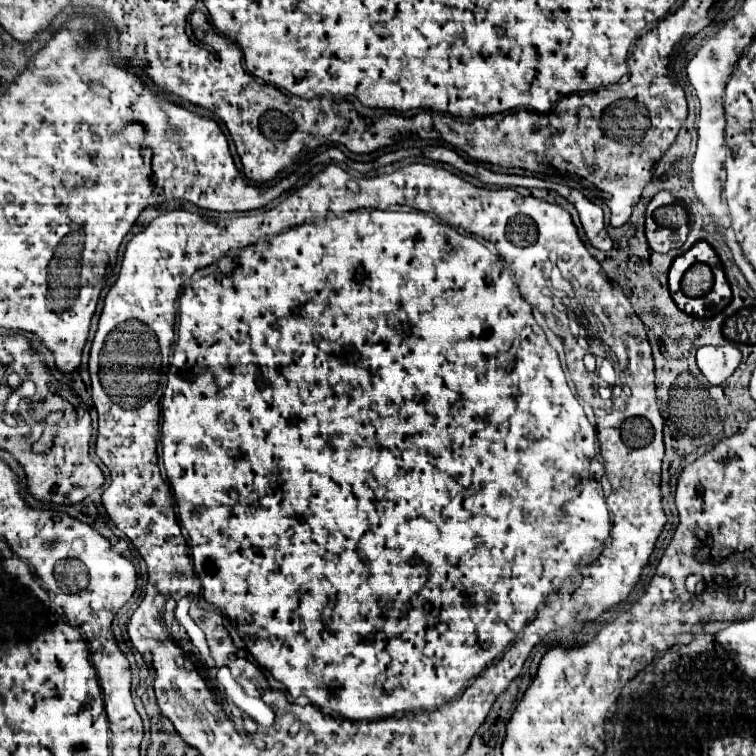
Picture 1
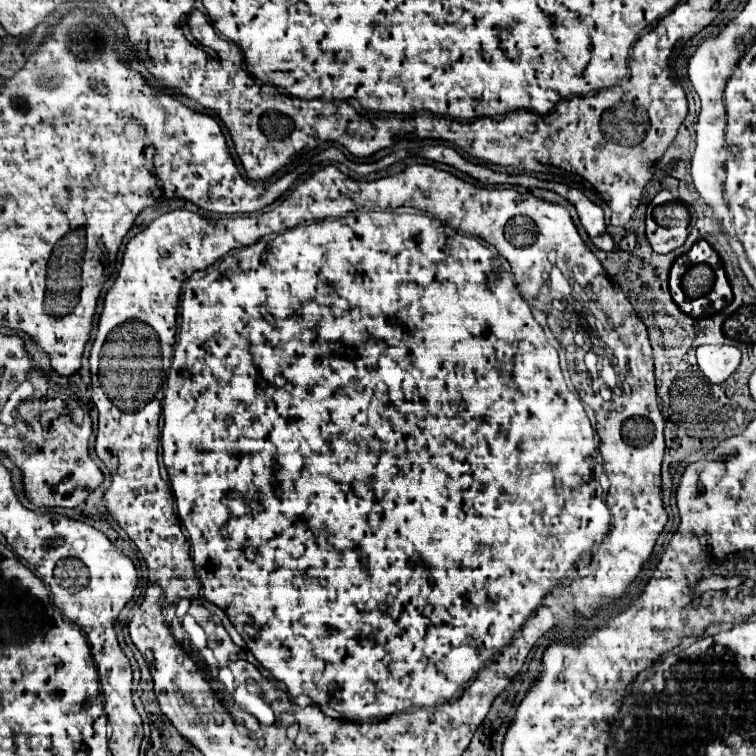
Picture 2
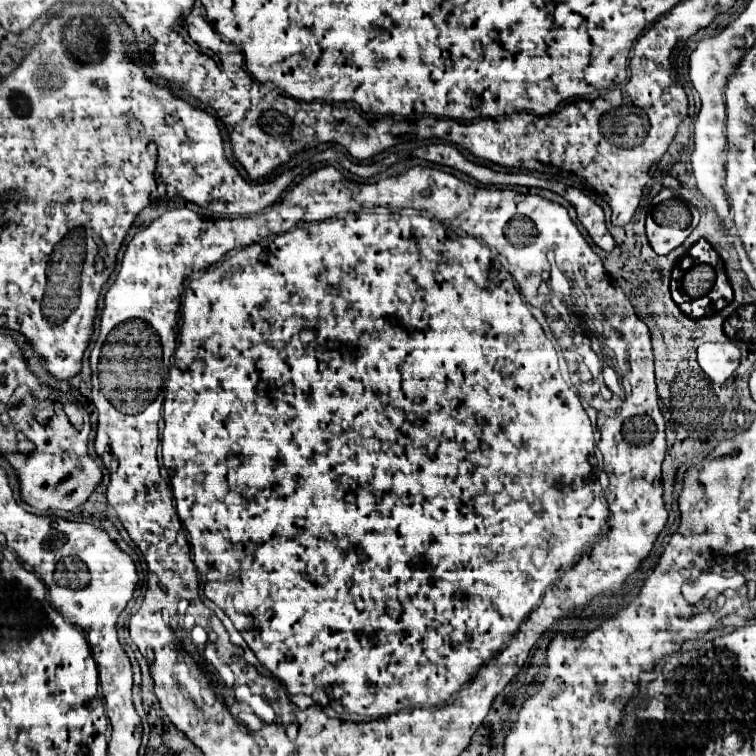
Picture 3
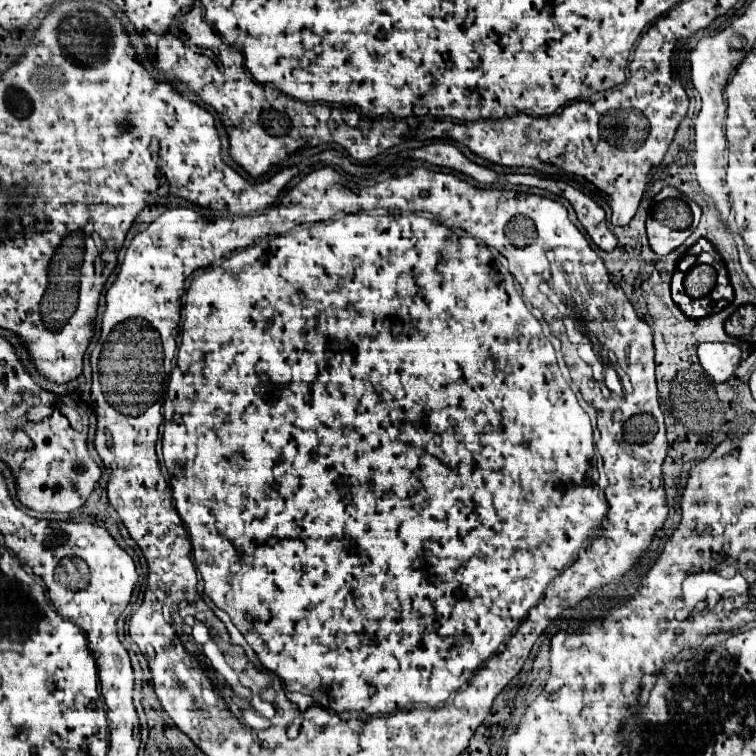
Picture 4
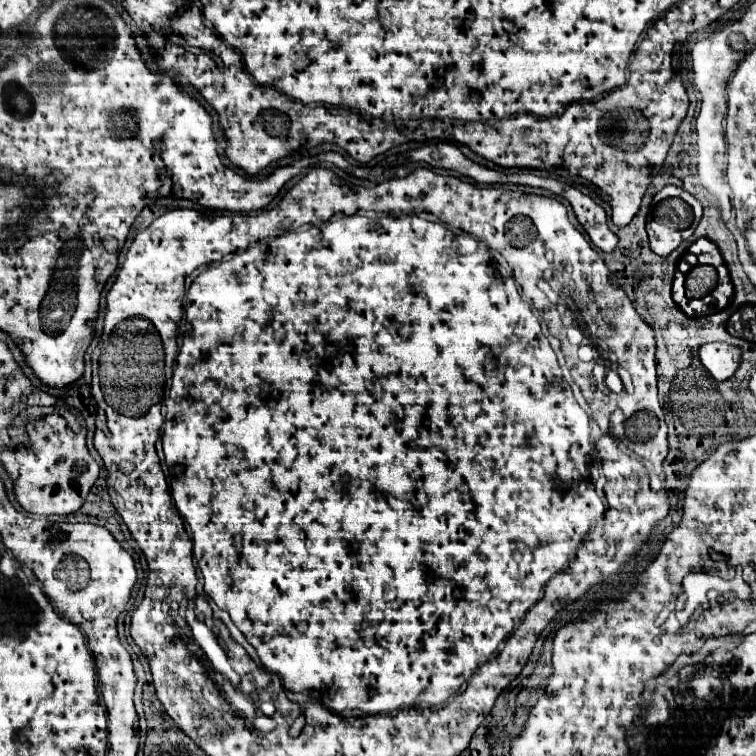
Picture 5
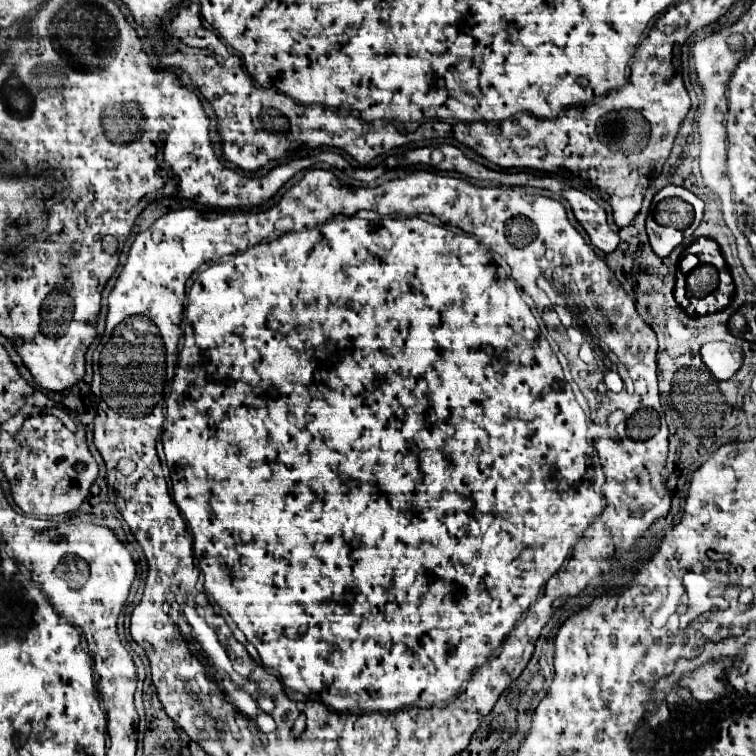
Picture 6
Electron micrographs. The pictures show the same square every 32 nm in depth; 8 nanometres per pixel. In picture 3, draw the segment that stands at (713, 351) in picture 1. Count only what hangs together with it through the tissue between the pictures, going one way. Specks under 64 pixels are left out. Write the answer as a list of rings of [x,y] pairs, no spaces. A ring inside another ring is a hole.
[[[702,344],[698,346],[698,364],[712,382],[722,384],[740,364],[740,348],[734,344]]]

